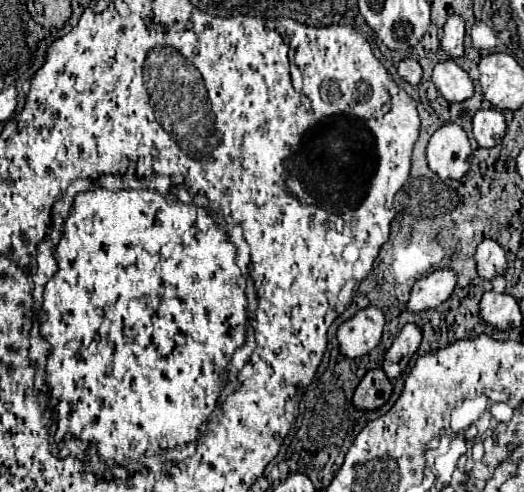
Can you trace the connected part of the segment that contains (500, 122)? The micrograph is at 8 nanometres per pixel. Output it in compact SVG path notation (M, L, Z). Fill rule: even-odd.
M495 108L479 110L473 116L473 136L479 146L493 148L501 144L505 132L507 132L507 122L501 110L495 110Z

